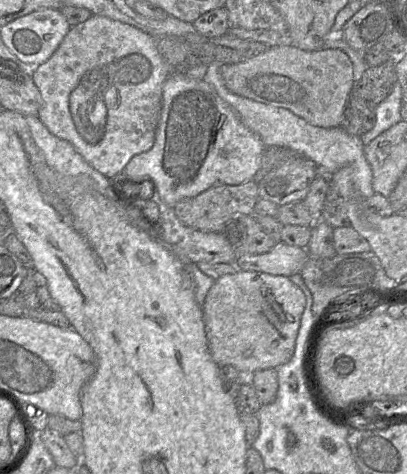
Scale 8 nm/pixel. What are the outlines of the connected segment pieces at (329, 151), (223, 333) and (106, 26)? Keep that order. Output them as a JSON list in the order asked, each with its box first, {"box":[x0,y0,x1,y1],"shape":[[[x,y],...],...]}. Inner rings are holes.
[{"box":[204,63,375,198],"shape":[[[219,63],[208,65],[204,79],[214,87],[218,95],[238,114],[243,123],[262,140],[266,148],[281,147],[290,149],[312,160],[319,168],[319,175],[329,177],[343,167],[352,167],[354,183],[365,198],[375,194],[372,188],[372,169],[364,154],[364,144],[360,136],[347,133],[341,127],[321,128],[313,126],[285,108],[274,107],[231,92],[222,77]]]},{"box":[200,270,305,376],"shape":[[[242,270],[221,276],[215,280],[200,306],[212,359],[218,366],[234,366],[244,376],[285,364],[293,355],[305,304],[305,294],[287,276]]]},{"box":[32,15,169,178],"shape":[[[92,15],[85,22],[71,27],[55,53],[46,62],[32,70],[32,80],[42,97],[42,106],[38,117],[52,134],[71,143],[94,169],[107,178],[112,178],[124,170],[133,156],[146,152],[153,146],[162,110],[163,84],[168,76],[169,67],[158,52],[155,37],[129,24],[104,16]]]}]

